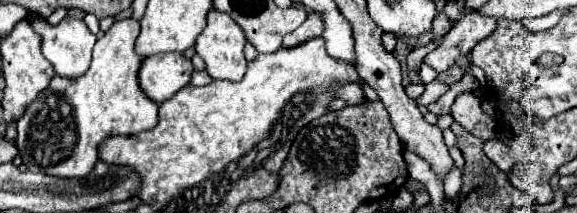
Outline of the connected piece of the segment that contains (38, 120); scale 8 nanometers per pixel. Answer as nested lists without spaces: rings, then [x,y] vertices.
[[[124,19],[116,21],[110,31],[104,33],[94,45],[92,65],[90,71],[84,77],[78,79],[66,79],[66,77],[54,77],[50,81],[50,87],[46,93],[40,93],[36,101],[26,109],[24,117],[18,121],[18,155],[22,157],[22,163],[30,171],[46,173],[50,177],[66,177],[66,179],[84,179],[94,169],[96,161],[100,159],[100,143],[114,135],[138,135],[142,131],[154,129],[158,125],[158,105],[148,99],[140,85],[138,85],[138,67],[140,57],[134,53],[134,41],[138,37],[138,21]]]

